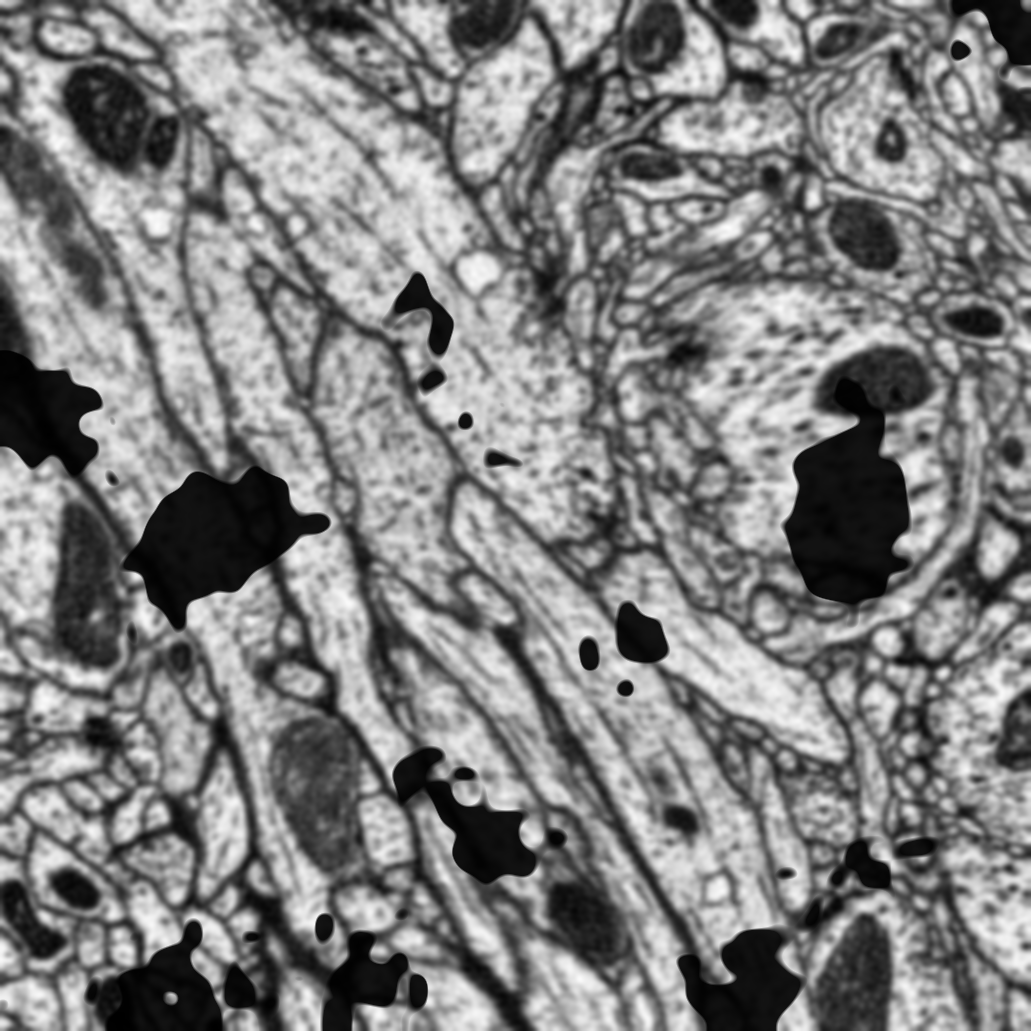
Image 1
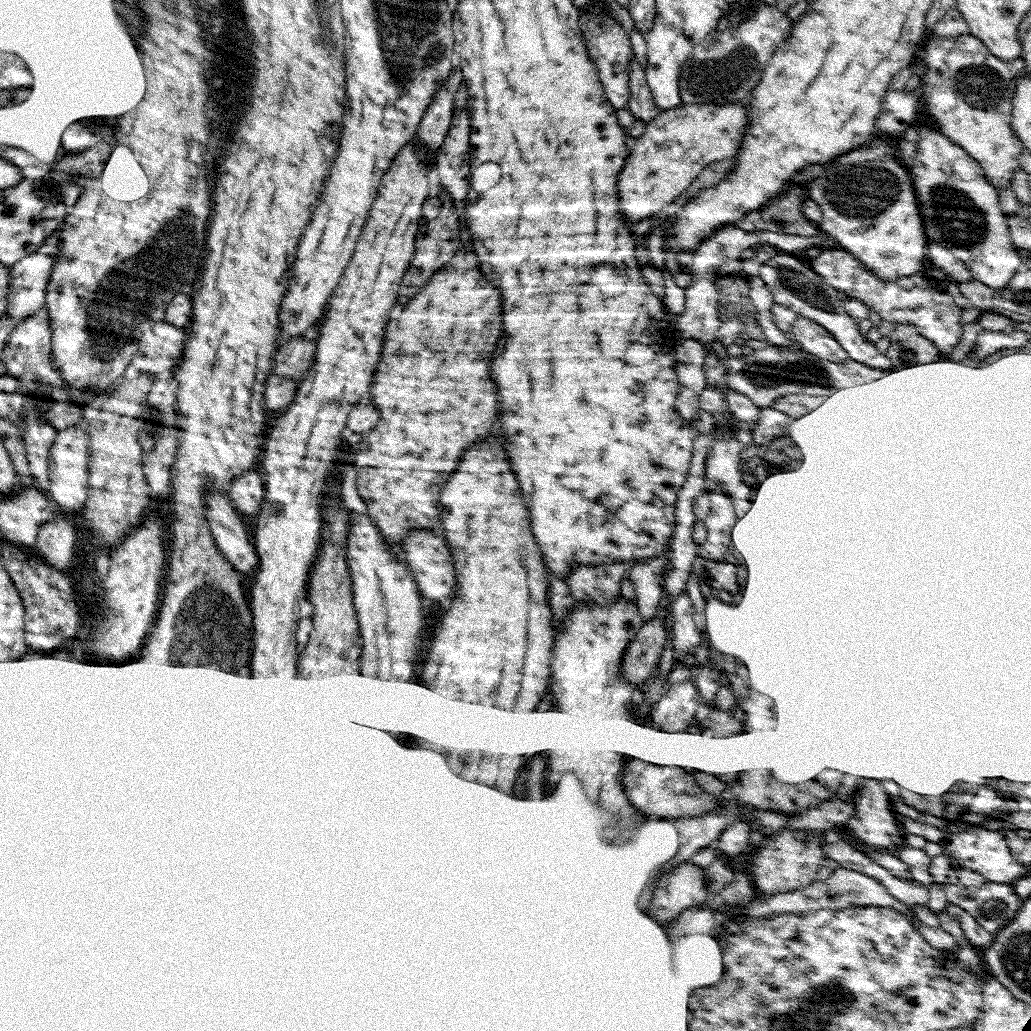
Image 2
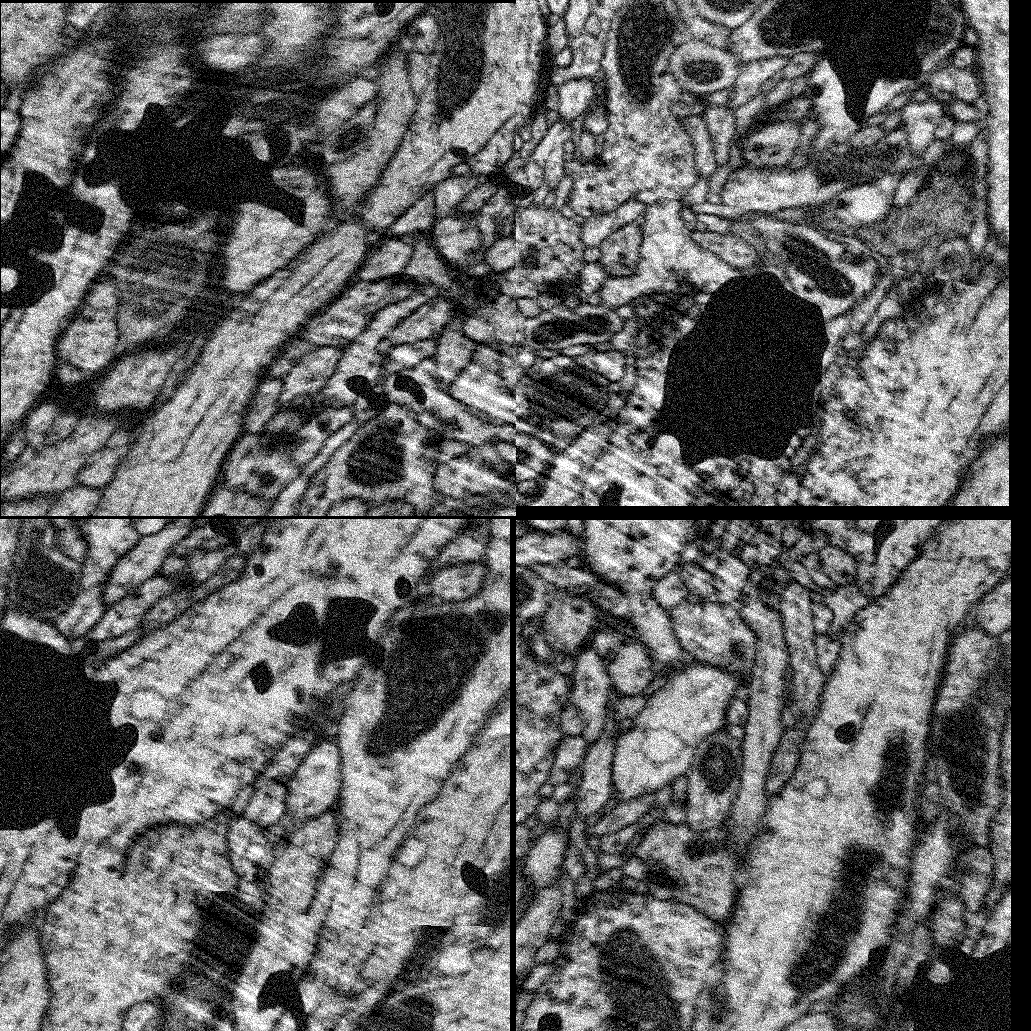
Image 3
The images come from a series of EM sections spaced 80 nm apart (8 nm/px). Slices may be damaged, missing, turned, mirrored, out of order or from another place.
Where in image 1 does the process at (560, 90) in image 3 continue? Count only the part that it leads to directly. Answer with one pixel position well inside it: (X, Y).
(955, 94)

